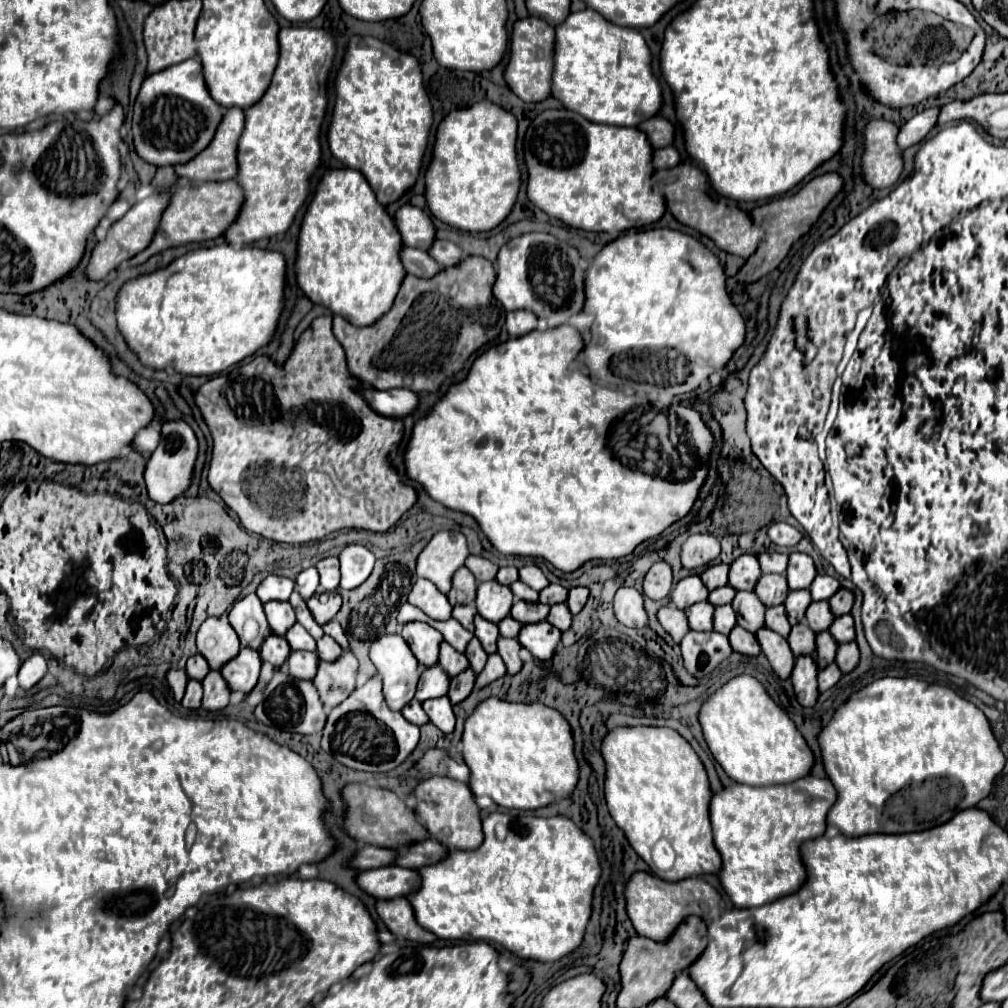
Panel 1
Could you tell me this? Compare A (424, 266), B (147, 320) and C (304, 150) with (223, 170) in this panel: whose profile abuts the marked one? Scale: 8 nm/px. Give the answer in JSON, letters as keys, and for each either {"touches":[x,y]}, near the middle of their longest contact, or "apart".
{"A":"apart","B":"apart","C":{"touches":[236,144]}}

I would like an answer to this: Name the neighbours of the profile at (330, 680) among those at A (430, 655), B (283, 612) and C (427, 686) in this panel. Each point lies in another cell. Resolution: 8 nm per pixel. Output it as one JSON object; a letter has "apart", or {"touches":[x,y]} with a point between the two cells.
{"A":"apart","B":"apart","C":"apart"}

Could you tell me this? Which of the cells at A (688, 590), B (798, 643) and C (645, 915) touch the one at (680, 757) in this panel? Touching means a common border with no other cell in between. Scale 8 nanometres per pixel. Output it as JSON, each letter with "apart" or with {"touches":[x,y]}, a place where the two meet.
{"A":"apart","B":"apart","C":{"touches":[673,880]}}

